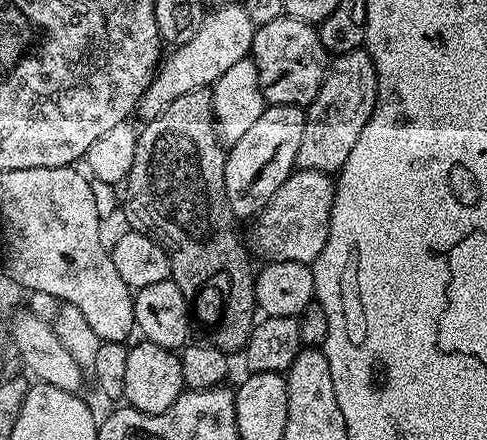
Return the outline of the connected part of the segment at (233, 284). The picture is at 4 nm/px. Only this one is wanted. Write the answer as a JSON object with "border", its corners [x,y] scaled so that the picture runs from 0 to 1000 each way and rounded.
{"border":[[[407,200],[388,205],[388,214],[372,214],[363,232],[347,232],[347,250],[300,275],[292,289],[283,302],[281,341],[273,350],[273,377],[257,411],[261,500],[269,507],[263,511],[275,525],[314,541],[343,570],[351,598],[349,634],[359,639],[396,702],[398,725],[407,734],[411,727],[433,752],[431,780],[468,805],[497,802],[515,748],[528,734],[524,618],[507,584],[509,557],[499,557],[483,530],[487,500],[462,441],[466,350],[441,291],[431,200]]]}

